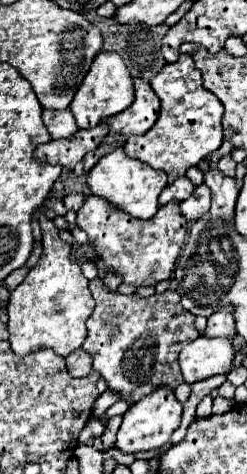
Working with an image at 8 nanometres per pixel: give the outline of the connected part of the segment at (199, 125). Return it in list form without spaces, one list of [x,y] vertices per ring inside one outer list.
[[[179,55],[175,63],[167,63],[151,81],[151,87],[161,99],[159,119],[145,135],[131,137],[123,149],[127,157],[139,159],[155,169],[163,169],[169,175],[169,181],[175,181],[177,177],[185,175],[189,167],[197,165],[211,151],[219,149],[223,141],[223,105],[211,91],[203,89],[201,73],[189,55]]]

